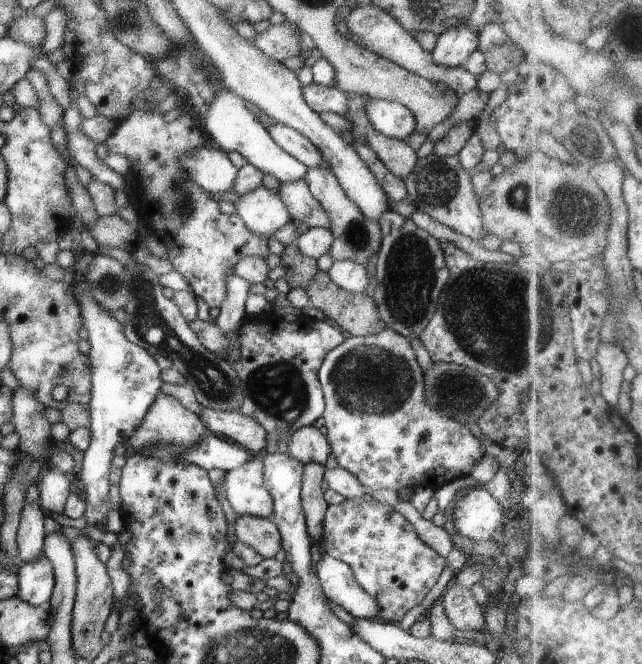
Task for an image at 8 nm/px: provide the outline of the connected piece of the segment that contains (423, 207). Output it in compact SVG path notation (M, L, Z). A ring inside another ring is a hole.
M434 151L426 157L420 157L413 171L403 180L407 188L407 199L417 212L424 212L436 222L452 228L464 236L469 236L478 244L486 236L483 218L479 209L479 200L468 172L457 155L442 156Z

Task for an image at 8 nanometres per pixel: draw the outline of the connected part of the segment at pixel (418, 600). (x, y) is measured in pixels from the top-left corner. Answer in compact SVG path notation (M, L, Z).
M344 499L338 505L328 505L323 520L322 546L326 554L345 562L352 569L358 584L376 599L378 619L397 623L414 606L420 606L426 594L438 582L445 560L438 552L426 545L415 532L412 524L388 503L377 500Z

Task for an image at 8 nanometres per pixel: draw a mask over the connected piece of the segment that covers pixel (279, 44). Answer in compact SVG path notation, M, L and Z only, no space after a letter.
M287 20L282 24L270 25L268 30L255 36L254 44L266 55L279 63L292 58L301 50L301 32Z

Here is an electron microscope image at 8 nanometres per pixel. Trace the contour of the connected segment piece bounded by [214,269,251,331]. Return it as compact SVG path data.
M230 269L226 275L226 298L219 306L220 313L214 320L222 331L230 331L239 327L245 314L245 302L250 292L250 283Z

